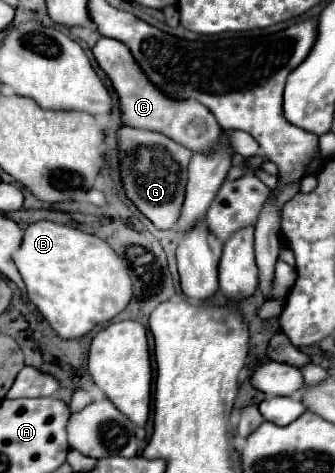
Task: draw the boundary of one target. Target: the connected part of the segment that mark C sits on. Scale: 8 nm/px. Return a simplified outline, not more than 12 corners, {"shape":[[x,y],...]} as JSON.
{"shape":[[99,38],[93,56],[121,122],[193,154],[219,142],[215,116],[157,90],[129,48]]}

